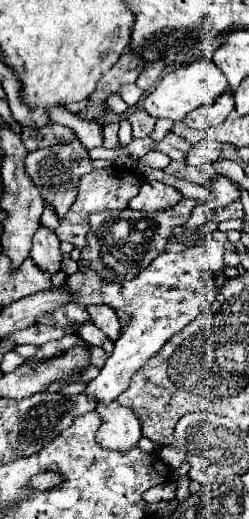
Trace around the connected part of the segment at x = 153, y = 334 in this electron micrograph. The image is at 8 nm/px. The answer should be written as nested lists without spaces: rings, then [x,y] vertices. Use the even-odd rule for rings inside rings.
[[[207,240],[203,246],[183,248],[179,252],[159,254],[147,270],[129,282],[101,282],[101,278],[91,272],[77,272],[67,278],[67,286],[75,304],[89,306],[91,300],[99,300],[115,310],[125,310],[131,320],[125,334],[115,342],[113,354],[107,358],[99,376],[87,384],[83,390],[87,398],[95,398],[101,404],[113,402],[127,386],[135,370],[139,370],[161,346],[177,334],[187,322],[197,318],[199,306],[215,300],[217,288],[225,282],[223,276],[223,244],[217,240]]]

